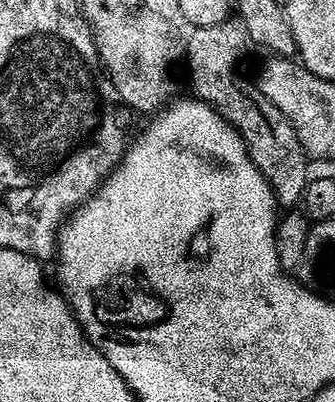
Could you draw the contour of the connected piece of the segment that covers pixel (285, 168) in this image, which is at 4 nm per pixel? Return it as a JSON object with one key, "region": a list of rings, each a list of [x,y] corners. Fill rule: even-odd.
{"region":[[[232,16],[221,24],[196,26],[190,33],[185,38],[185,74],[191,77],[194,97],[211,105],[242,136],[247,154],[267,178],[276,203],[283,208],[298,207],[309,181],[309,159],[297,140],[295,125],[258,84],[243,75],[243,57],[249,47],[245,24]]]}

